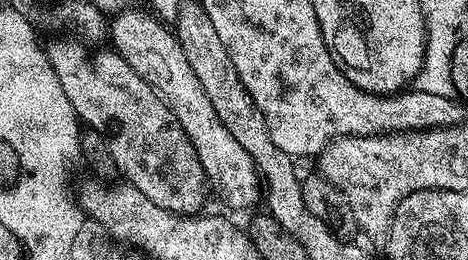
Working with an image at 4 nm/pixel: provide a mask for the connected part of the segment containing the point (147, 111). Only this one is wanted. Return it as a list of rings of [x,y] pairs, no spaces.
[[[53,40],[53,43],[47,46],[49,63],[51,68],[55,68],[55,76],[59,76],[59,84],[63,84],[63,92],[67,92],[67,100],[71,100],[71,108],[76,112],[78,119],[86,127],[98,130],[105,137],[105,142],[109,145],[109,151],[113,157],[113,165],[118,171],[122,170],[124,181],[130,182],[135,188],[139,188],[139,192],[143,192],[143,196],[147,196],[147,200],[159,204],[159,208],[169,210],[173,214],[182,212],[201,212],[205,206],[205,186],[207,187],[207,179],[205,169],[199,160],[199,156],[195,152],[195,148],[191,144],[191,140],[187,136],[187,132],[183,132],[183,128],[179,124],[179,120],[175,120],[175,116],[171,112],[171,108],[167,108],[167,104],[163,104],[163,100],[158,94],[152,90],[151,84],[147,84],[147,80],[143,80],[143,76],[139,76],[135,72],[135,68],[131,68],[131,64],[127,64],[127,60],[123,60],[121,55],[112,48],[90,48],[88,45],[82,44],[77,40],[68,40],[69,42],[57,42],[61,40]]]

